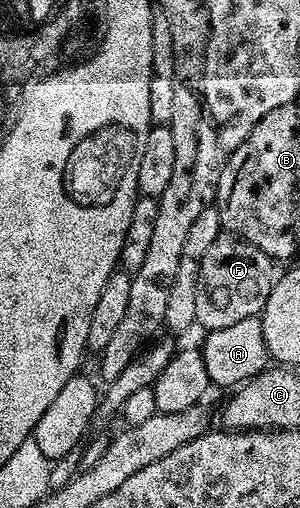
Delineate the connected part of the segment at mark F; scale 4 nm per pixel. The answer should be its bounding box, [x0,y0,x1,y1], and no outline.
[196,233,276,331]

